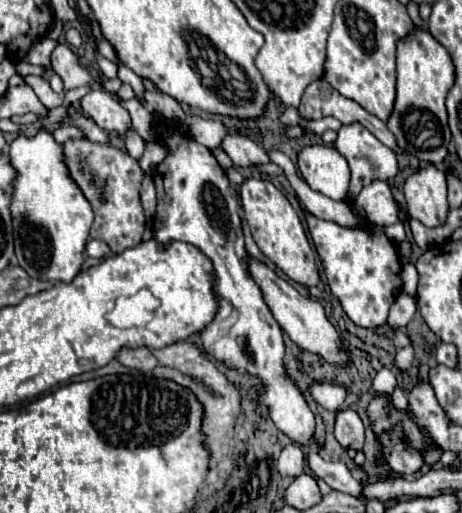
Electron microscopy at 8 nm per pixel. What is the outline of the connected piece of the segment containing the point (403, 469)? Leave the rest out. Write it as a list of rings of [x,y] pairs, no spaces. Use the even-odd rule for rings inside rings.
[[[395,430],[391,434],[381,436],[381,454],[385,456],[389,468],[399,476],[415,476],[423,466],[423,456],[415,450],[411,450],[405,440],[403,432]]]

